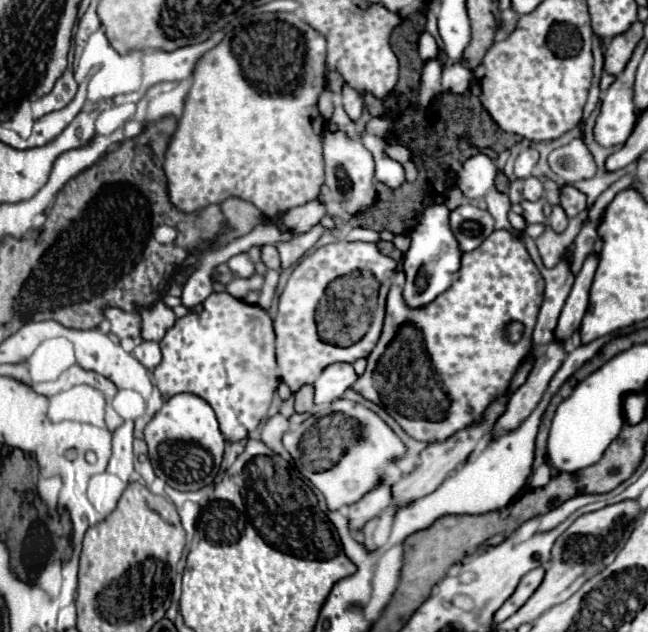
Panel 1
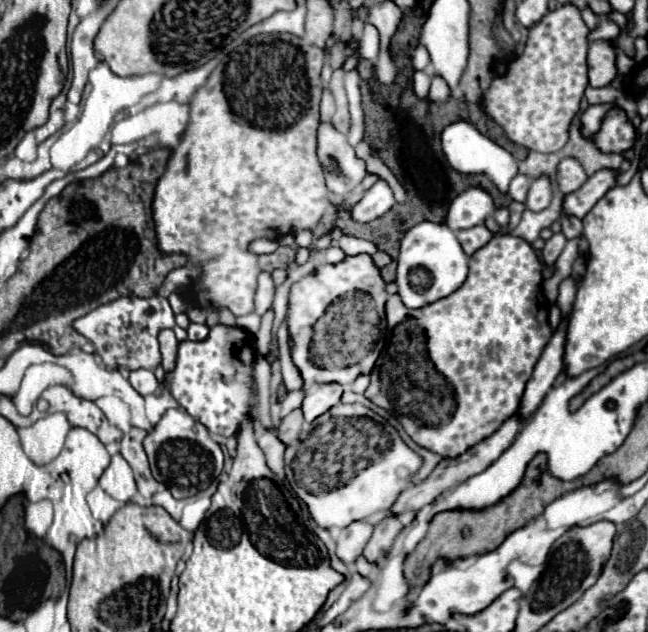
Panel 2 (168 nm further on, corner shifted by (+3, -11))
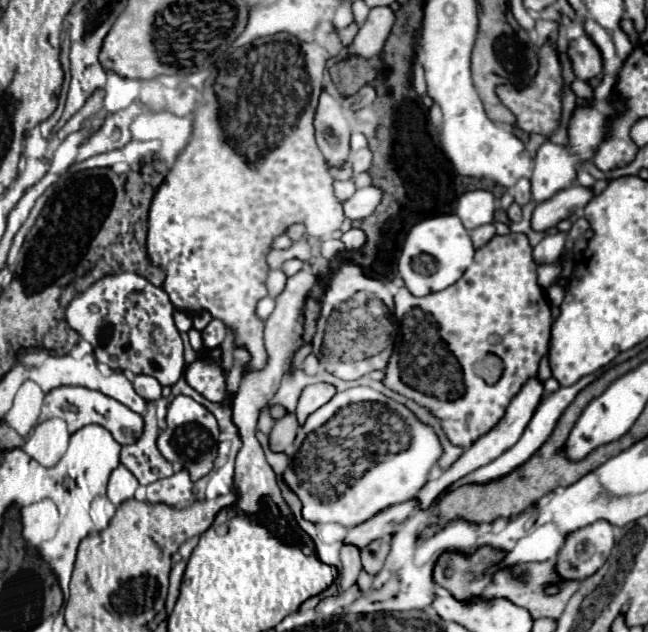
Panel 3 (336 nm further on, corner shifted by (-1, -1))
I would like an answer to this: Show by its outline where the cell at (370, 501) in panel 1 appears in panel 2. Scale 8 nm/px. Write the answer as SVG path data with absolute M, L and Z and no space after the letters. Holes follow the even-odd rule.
M365 520L353 522L351 526L343 528L337 540L337 558L345 564L353 564L361 556L367 540L371 538L371 532L373 532L373 526Z

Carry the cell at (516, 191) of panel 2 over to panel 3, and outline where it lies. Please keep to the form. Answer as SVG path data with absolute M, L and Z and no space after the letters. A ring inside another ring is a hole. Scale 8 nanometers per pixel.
M529 178L517 180L517 184L515 184L509 192L513 194L513 198L515 198L515 202L517 202L519 206L527 204L527 202L531 200L531 182L529 182Z

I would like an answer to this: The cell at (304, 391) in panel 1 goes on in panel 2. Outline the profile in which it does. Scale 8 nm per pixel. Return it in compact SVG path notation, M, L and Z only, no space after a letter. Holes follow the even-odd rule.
M293 410L291 414L287 414L287 416L281 420L281 424L279 424L279 428L277 428L277 438L279 438L285 446L289 446L289 444L293 444L293 440L297 440L297 436L301 434L301 426L303 426L303 412L301 412L301 410Z

